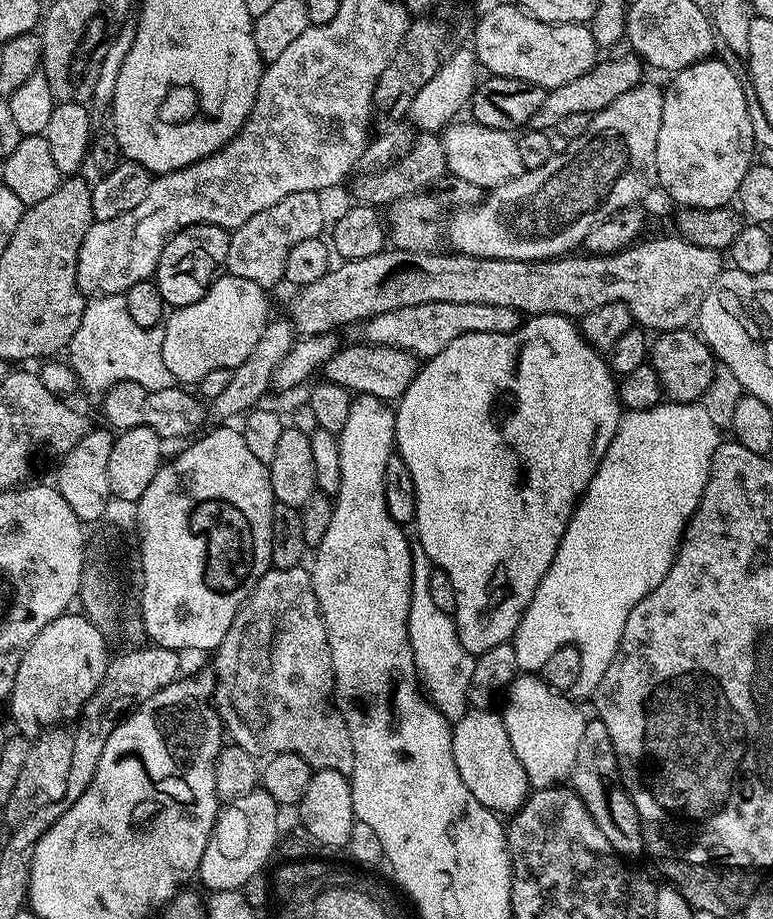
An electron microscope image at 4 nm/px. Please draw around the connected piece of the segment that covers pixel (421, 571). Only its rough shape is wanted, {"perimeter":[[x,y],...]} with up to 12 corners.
{"perimeter":[[412,550],[408,637],[419,683],[451,723],[468,711],[476,656],[430,598]]}

